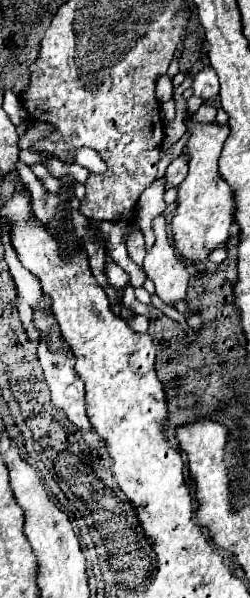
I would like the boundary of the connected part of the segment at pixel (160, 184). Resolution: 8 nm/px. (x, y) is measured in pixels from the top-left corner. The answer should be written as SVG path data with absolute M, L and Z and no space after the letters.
M165 176L163 178L157 178L151 188L147 188L139 202L137 202L137 224L141 226L143 230L143 236L145 236L145 250L149 250L155 242L155 234L151 230L151 220L159 214L163 214L163 210L167 208L165 204Z

